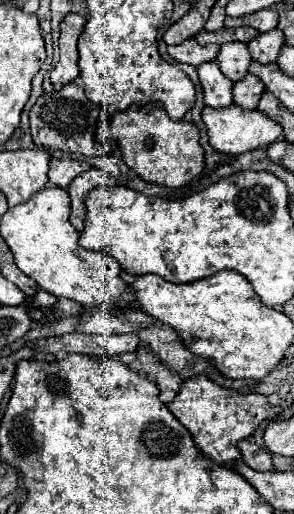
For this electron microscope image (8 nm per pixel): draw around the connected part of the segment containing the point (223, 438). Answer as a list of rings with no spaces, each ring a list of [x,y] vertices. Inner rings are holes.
[[[206,376],[188,378],[176,398],[168,404],[168,410],[188,428],[192,434],[192,440],[204,452],[204,456],[210,456],[212,462],[230,462],[240,458],[240,450],[236,444],[248,436],[254,434],[258,424],[266,418],[272,418],[278,414],[274,406],[270,406],[266,396],[260,394],[238,394],[234,390],[226,390]]]

